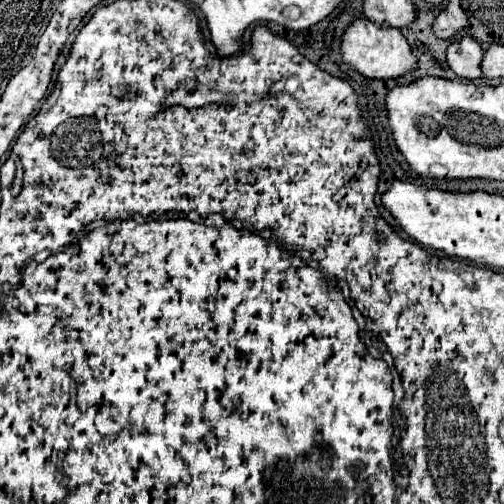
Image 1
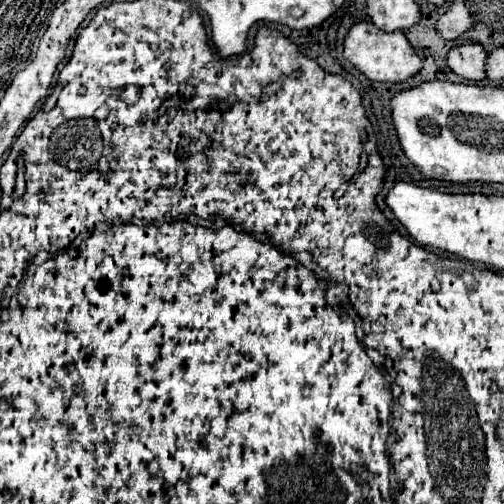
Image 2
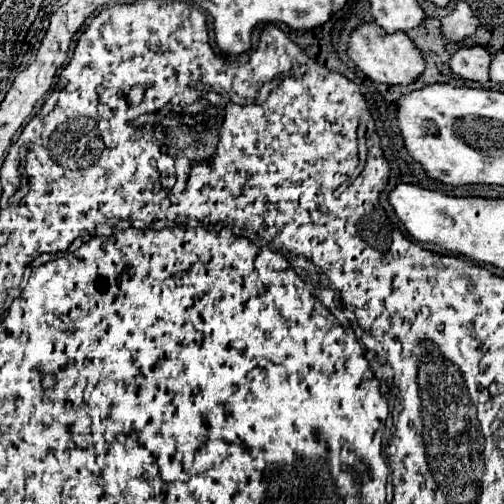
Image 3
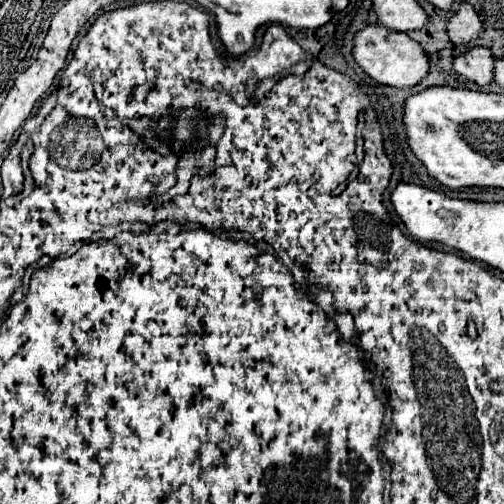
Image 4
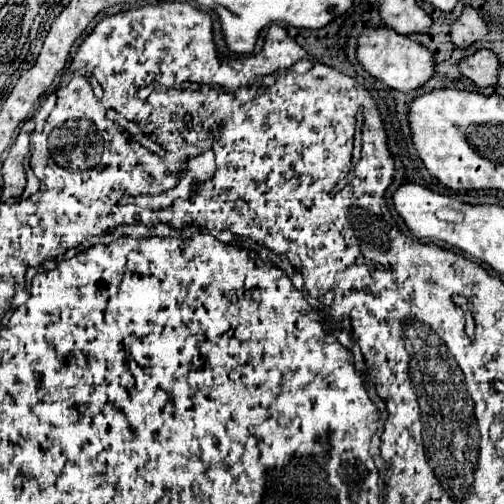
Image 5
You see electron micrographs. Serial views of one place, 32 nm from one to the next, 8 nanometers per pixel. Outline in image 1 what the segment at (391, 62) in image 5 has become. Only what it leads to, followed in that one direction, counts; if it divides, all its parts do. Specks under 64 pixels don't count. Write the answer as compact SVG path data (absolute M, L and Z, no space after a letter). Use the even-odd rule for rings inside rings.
M358 18L346 28L342 36L342 58L366 78L376 80L398 80L418 68L418 58L412 54L408 40L398 28L378 28L366 18Z

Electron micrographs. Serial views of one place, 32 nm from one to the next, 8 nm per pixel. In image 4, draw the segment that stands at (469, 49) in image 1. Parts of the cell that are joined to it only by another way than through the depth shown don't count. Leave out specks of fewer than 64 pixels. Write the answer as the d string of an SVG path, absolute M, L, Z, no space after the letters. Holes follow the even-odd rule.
M474 48L466 54L460 54L454 60L454 70L464 78L476 82L478 86L486 86L492 82L492 64L494 56L488 48Z

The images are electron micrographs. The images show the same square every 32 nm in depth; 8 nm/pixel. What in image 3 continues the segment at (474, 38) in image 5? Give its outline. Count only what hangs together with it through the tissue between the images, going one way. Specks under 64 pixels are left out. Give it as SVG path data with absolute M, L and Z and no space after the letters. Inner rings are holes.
M458 2L456 10L442 20L442 32L452 42L462 42L478 30L480 22L476 20L472 8L466 2Z

